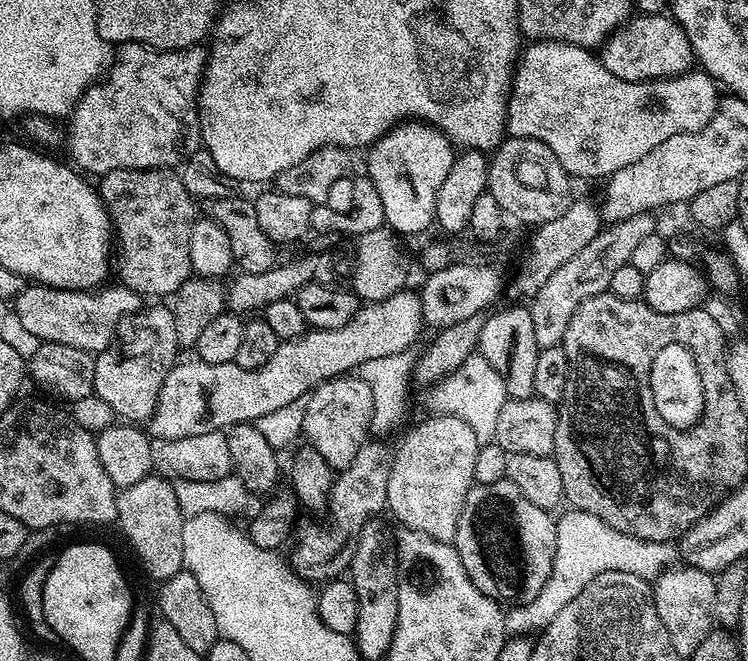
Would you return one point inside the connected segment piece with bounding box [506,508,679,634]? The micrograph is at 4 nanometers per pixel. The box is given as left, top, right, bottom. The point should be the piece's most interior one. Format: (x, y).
(586, 548)

